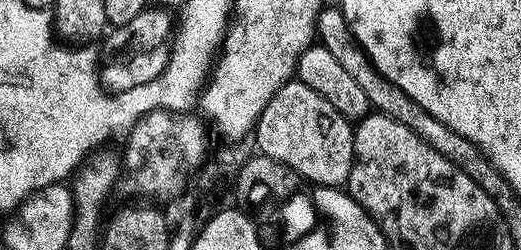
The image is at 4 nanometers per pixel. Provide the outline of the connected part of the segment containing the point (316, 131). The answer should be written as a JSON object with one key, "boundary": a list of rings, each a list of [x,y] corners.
{"boundary":[[[299,80],[286,81],[284,86],[278,88],[273,99],[267,104],[267,108],[257,119],[255,135],[257,134],[257,146],[266,158],[274,158],[283,164],[290,166],[295,173],[300,174],[306,183],[317,182],[318,187],[340,187],[348,183],[349,173],[353,167],[353,136],[355,130],[350,119],[343,117],[319,92],[307,88]]]}

